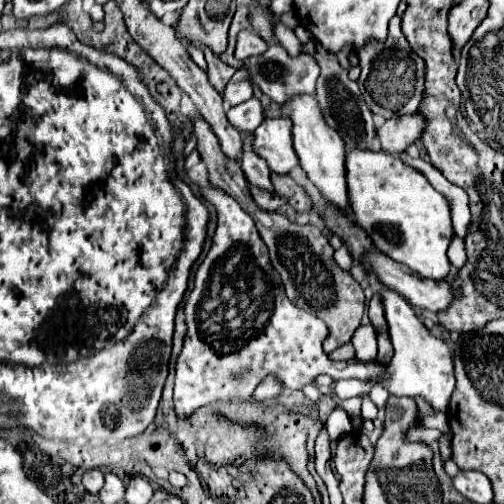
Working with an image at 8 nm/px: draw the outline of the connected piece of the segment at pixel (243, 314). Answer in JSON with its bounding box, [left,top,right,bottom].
[174,187,380,417]

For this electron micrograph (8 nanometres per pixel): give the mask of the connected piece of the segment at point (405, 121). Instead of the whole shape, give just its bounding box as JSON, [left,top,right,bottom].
[376,113,424,153]

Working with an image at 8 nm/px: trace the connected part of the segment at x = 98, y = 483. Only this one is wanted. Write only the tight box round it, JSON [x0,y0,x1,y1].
[82,469,104,495]

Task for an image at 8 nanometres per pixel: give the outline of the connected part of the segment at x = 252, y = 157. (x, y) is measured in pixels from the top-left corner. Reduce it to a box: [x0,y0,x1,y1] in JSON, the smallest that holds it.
[240,133,274,193]

